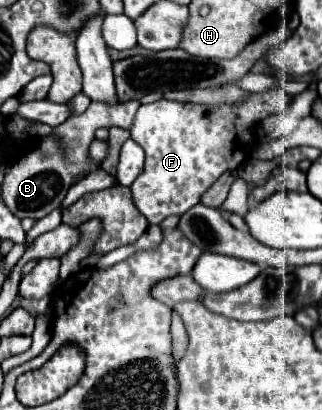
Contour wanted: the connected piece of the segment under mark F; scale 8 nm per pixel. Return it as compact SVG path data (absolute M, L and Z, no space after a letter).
M282 87L254 93L230 109L182 105L166 99L142 105L130 129L132 139L146 151L144 171L130 187L138 211L154 225L170 215L188 211L222 173L234 171L250 157L254 125L268 115L284 113L288 105L290 97Z

